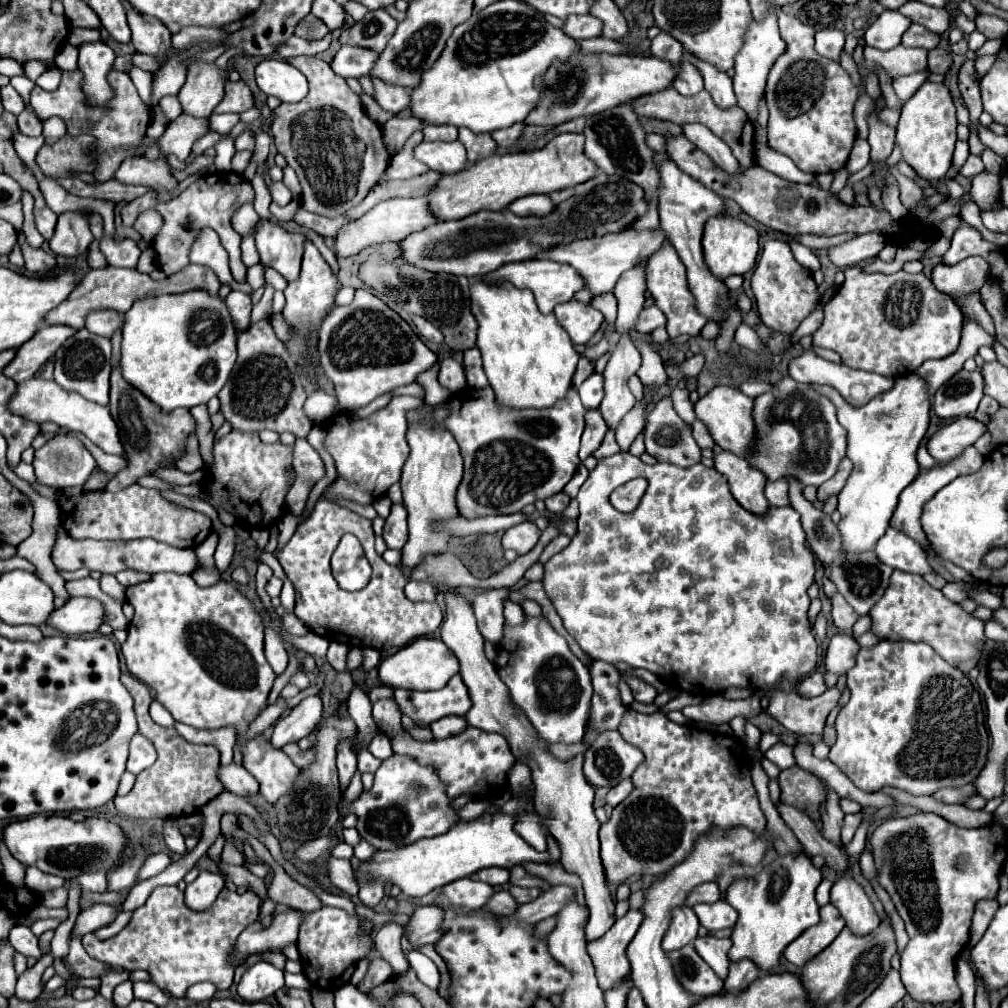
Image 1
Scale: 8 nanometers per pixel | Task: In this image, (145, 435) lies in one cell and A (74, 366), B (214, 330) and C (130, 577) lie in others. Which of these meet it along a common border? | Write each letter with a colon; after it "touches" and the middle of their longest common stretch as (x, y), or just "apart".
A: touches (109, 386)
B: touches (145, 395)
C: apart

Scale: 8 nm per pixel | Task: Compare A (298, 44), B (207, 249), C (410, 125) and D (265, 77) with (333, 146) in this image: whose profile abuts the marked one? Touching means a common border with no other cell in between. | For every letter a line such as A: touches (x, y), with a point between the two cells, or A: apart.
A: touches (303, 54)
B: apart
C: touches (384, 143)
D: touches (305, 77)

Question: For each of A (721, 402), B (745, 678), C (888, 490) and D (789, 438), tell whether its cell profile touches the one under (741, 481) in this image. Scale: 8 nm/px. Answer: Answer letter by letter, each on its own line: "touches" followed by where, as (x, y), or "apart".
A: touches (734, 453)
B: touches (735, 498)
C: apart
D: touches (755, 469)

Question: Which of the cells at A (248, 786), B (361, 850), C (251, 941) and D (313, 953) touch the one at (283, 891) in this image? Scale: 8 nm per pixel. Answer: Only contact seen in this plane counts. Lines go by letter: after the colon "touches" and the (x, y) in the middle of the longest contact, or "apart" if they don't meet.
A: apart
B: apart
C: touches (301, 910)
D: touches (314, 911)

